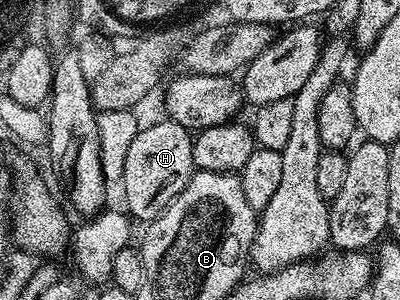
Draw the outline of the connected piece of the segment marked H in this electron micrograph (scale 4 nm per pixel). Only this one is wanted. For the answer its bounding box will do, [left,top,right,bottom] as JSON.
[121,118,196,222]

